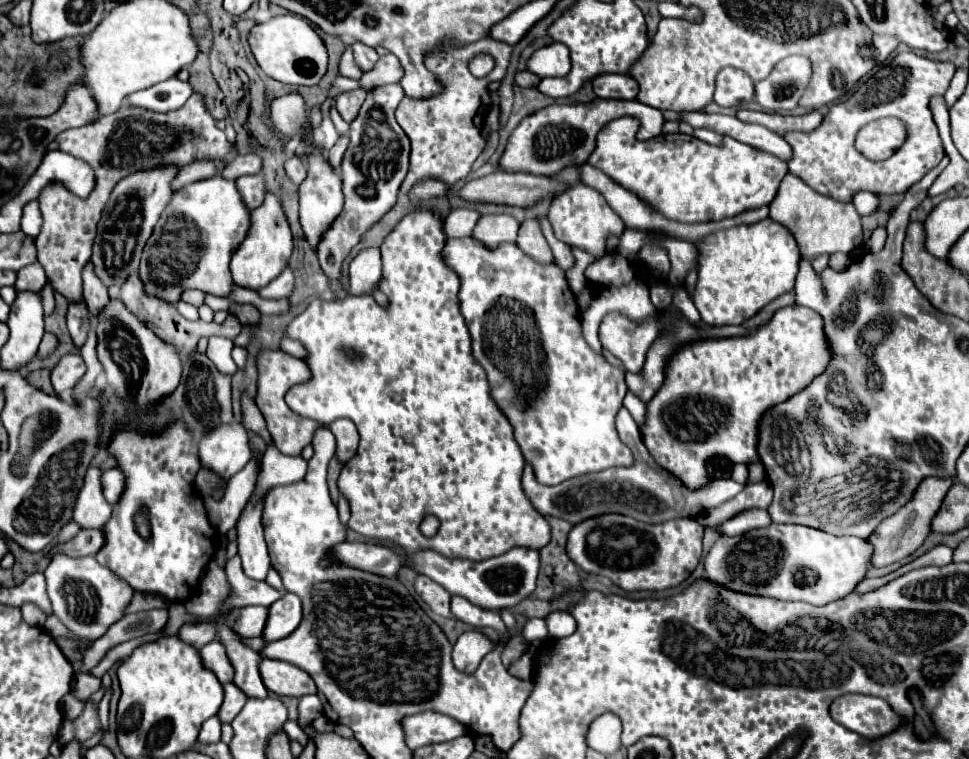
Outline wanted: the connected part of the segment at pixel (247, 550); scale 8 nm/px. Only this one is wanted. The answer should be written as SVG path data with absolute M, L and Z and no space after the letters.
M262 502L248 506L238 520L238 554L248 578L260 580L270 568L270 556L262 532Z

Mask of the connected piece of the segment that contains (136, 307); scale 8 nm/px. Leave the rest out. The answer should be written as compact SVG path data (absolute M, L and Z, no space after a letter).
M138 272L130 274L130 276L124 280L122 290L120 290L120 298L122 298L122 302L124 302L138 318L144 318L144 322L148 324L148 328L152 328L156 334L160 334L160 338L164 338L166 342L172 340L172 342L180 348L180 352L192 352L192 350L196 348L200 336L212 336L212 334L216 334L216 336L224 336L224 338L234 340L234 338L240 334L240 328L242 328L240 320L236 320L232 314L228 314L228 318L226 318L222 324L202 322L202 320L188 322L186 318L180 316L180 312L176 310L174 304L164 302L164 300L160 300L160 298L156 298L156 296L150 296L150 294L146 292L146 286L144 286L144 282L140 280L140 274L138 274Z

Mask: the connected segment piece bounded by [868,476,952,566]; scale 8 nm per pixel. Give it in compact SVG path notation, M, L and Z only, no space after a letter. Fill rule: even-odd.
M934 476L924 478L924 482L916 488L912 500L908 500L896 514L884 518L878 524L878 528L868 536L868 542L874 548L872 566L894 564L894 562L910 556L916 548L922 546L922 542L930 534L932 514L936 514L936 510L940 508L940 502L942 502L942 498L944 498L944 494L948 492L950 486L952 486L952 478L934 478Z

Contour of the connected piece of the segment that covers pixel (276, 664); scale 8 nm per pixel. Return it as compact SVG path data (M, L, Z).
M262 660L260 676L264 686L276 696L294 696L302 698L306 694L316 694L314 680L300 668L280 662L280 660Z

